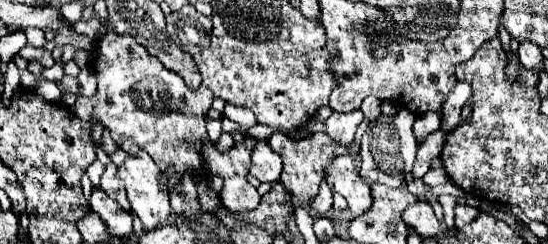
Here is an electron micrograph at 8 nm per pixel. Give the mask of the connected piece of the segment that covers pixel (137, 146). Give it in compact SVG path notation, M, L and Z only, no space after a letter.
M111 30L105 32L105 36L95 40L91 64L97 78L97 92L89 98L77 98L71 106L75 116L83 122L95 118L129 156L145 150L163 172L173 164L177 176L171 180L171 186L179 184L185 170L191 170L193 174L219 174L225 180L221 202L231 214L257 208L261 195L247 182L247 168L255 140L235 144L229 152L219 152L215 148L205 130L205 114L213 102L211 90L201 86L197 92L191 92L179 74L167 70L155 56L149 56L131 34L119 36Z

